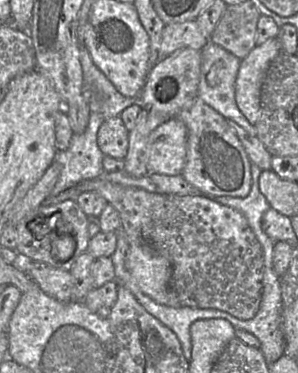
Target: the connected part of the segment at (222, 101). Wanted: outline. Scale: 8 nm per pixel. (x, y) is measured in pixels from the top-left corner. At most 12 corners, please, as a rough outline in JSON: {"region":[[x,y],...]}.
{"region":[[209,41],[197,97],[249,134],[235,100],[242,60]]}

